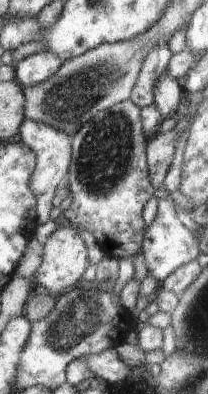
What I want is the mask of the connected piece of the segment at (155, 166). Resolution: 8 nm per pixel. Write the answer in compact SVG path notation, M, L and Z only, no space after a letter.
M172 130L165 134L159 133L153 139L150 139L148 161L156 189L165 185L169 171L174 165L179 134L177 131Z

